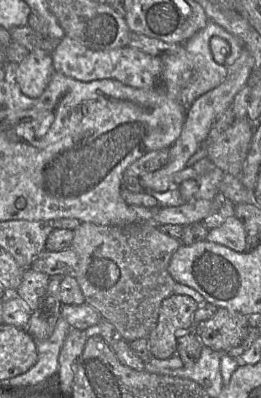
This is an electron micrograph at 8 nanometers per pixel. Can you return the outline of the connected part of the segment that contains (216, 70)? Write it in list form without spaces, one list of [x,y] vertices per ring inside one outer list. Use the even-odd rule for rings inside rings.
[[[208,20],[203,29],[186,40],[181,46],[181,50],[175,55],[160,57],[163,62],[162,80],[167,91],[174,93],[176,97],[180,97],[182,104],[188,111],[196,99],[224,82],[228,74],[228,68],[239,58],[244,46],[240,38],[227,32],[211,20]],[[214,37],[227,41],[230,46],[229,52],[223,50],[214,54],[211,49],[211,40]]]

